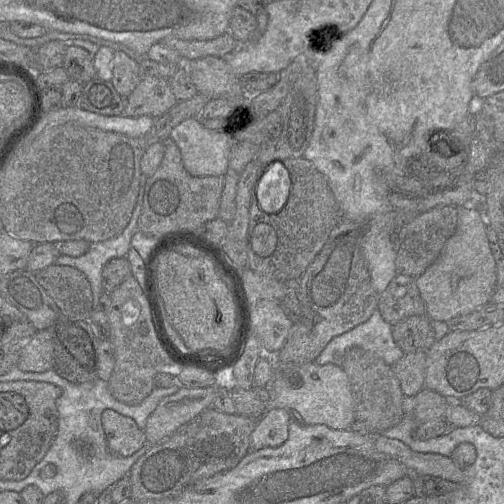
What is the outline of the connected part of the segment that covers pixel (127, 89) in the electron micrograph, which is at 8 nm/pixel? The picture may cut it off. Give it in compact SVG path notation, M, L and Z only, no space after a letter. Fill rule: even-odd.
M114 51L111 83L122 97L128 97L142 79L139 63L122 51Z

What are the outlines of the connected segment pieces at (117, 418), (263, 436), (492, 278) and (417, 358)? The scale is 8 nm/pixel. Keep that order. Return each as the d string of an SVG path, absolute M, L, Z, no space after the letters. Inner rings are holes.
M106 409L101 414L101 424L109 451L117 457L128 457L147 444L144 431L130 418Z
M272 407L257 421L250 435L249 452L281 446L288 438L291 417L289 413Z
M458 207L454 234L447 240L438 258L415 278L427 316L431 321L447 322L478 310L491 301L497 288L496 279L496 265L483 213L476 208Z
M417 350L405 353L391 368L403 394L406 397L415 396L425 388L427 351Z

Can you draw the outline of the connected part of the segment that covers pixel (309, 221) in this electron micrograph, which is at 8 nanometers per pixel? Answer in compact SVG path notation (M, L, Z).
M299 157L284 159L282 163L291 179L285 206L278 213L268 214L260 208L255 192L251 198L247 233L248 268L281 282L295 283L320 252L342 215L326 178L311 161Z

